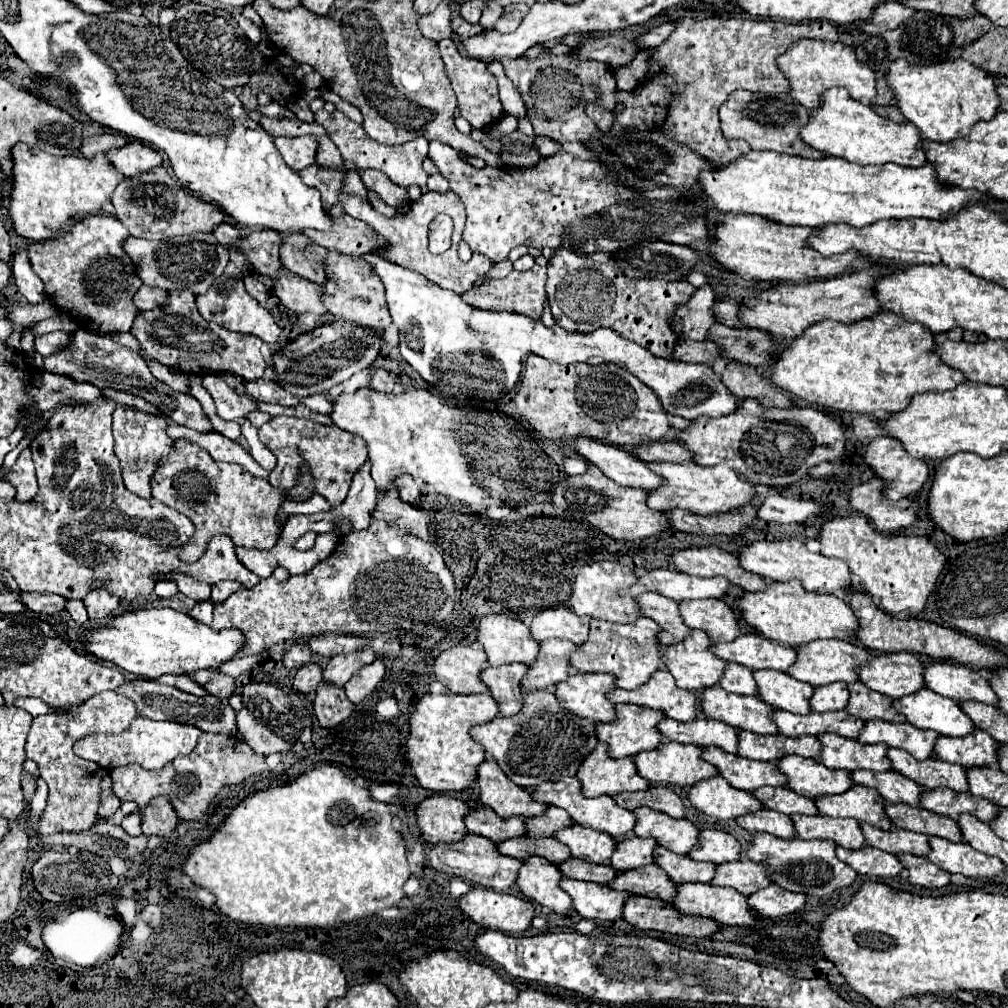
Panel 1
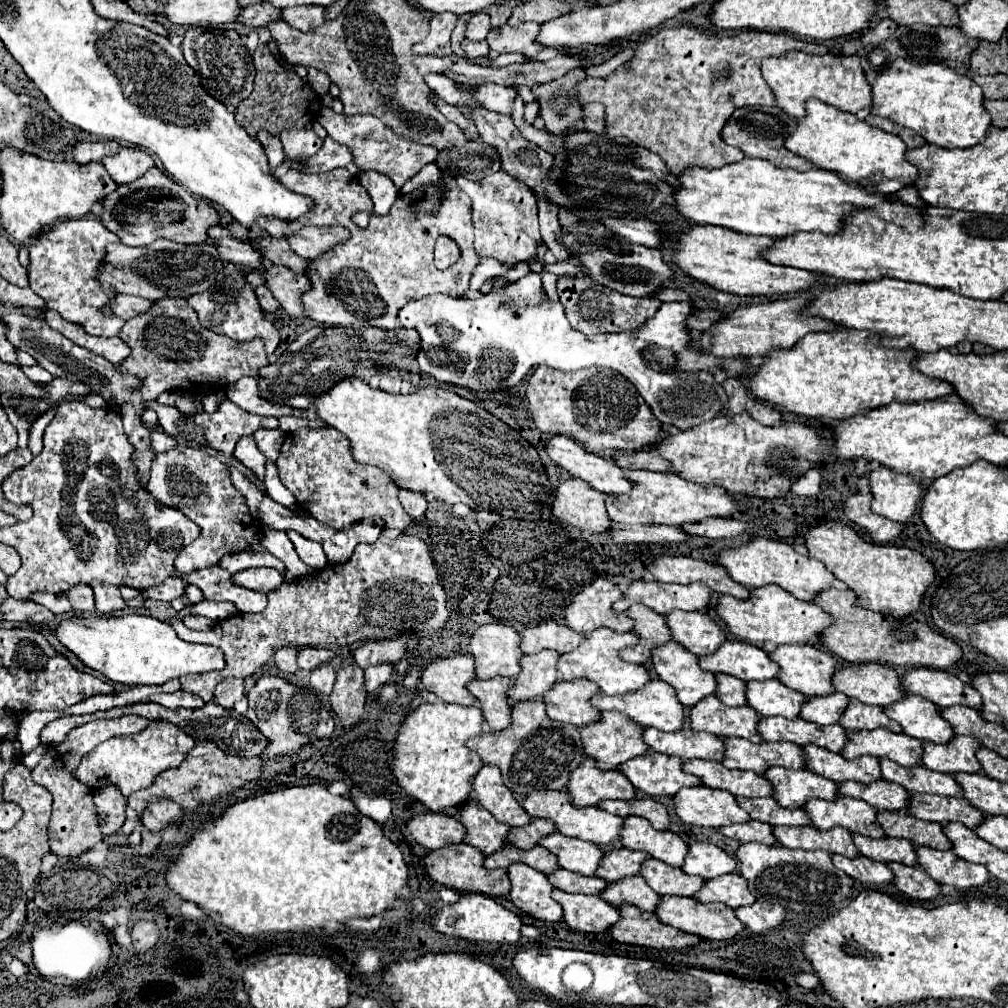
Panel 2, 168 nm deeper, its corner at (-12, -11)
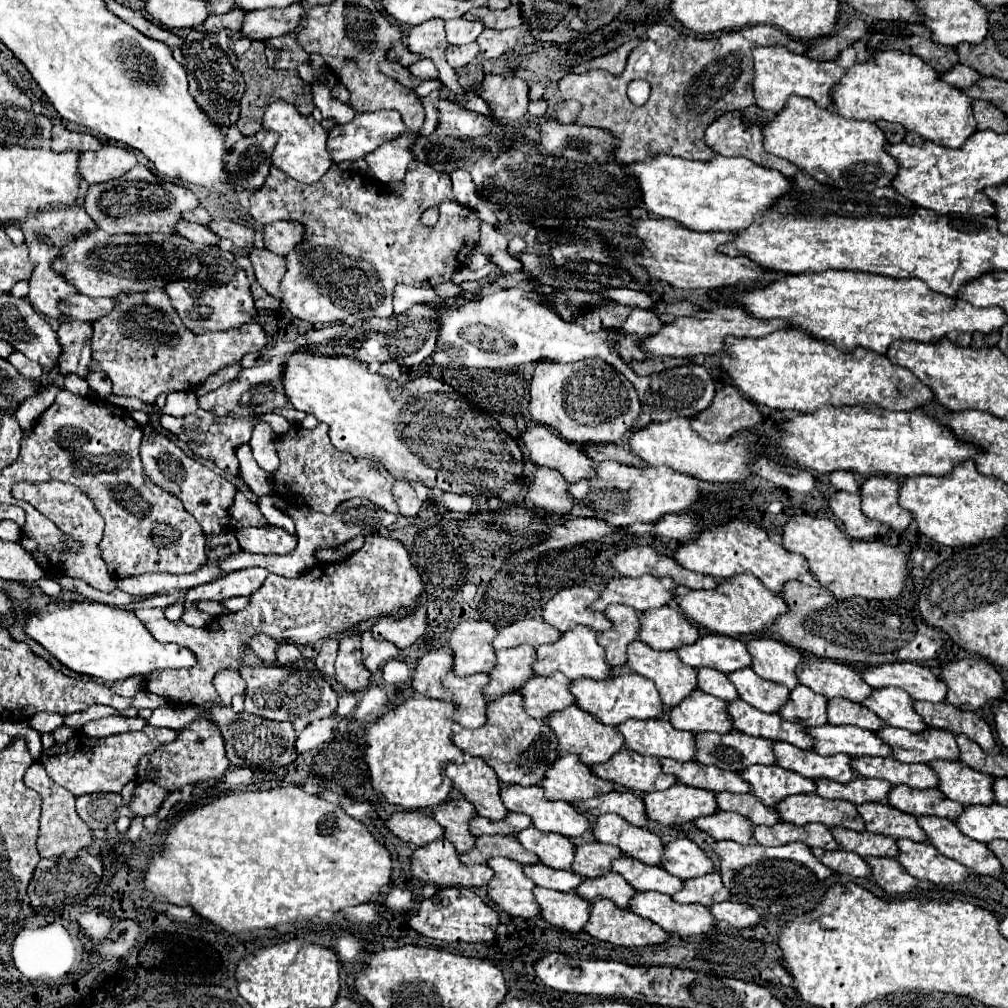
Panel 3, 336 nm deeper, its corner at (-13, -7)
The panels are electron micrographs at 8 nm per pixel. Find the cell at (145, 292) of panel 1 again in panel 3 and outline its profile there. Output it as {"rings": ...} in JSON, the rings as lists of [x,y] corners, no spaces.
{"rings":[[[76,293],[70,295],[68,299],[64,299],[64,303],[60,305],[60,311],[64,313],[64,321],[68,319],[82,319],[82,321],[96,321],[102,315],[108,315],[114,309],[116,299],[112,297],[98,297],[98,299],[90,299],[88,295]]]}

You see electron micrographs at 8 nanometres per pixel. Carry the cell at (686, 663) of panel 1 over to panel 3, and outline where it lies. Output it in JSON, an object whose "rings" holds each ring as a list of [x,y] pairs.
{"rings":[[[636,639],[634,643],[628,645],[628,665],[638,675],[654,679],[656,689],[660,693],[660,699],[666,707],[676,707],[678,703],[682,703],[682,699],[686,699],[686,695],[690,695],[698,687],[698,671],[684,665],[678,659],[676,651],[654,651],[654,649],[642,645],[640,639]]]}

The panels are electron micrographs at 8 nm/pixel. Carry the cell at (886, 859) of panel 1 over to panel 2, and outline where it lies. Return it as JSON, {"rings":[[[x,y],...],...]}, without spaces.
{"rings":[[[831,855],[833,865],[847,873],[851,879],[859,883],[869,883],[869,885],[879,885],[879,883],[889,883],[893,881],[893,875],[889,875],[887,865],[865,859],[865,857],[843,857],[843,855]]]}

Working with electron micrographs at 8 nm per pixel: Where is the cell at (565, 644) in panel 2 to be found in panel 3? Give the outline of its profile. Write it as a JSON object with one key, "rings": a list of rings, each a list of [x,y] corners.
{"rings":[[[522,619],[516,621],[508,627],[504,627],[498,637],[494,639],[494,647],[498,649],[510,649],[518,645],[546,645],[546,643],[556,643],[562,637],[562,633],[554,627],[550,627],[542,619]]]}

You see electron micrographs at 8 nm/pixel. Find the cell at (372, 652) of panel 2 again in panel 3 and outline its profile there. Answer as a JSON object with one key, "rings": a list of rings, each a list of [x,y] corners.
{"rings":[[[420,607],[414,615],[406,617],[406,619],[380,619],[374,627],[374,639],[376,641],[390,641],[394,643],[398,649],[406,649],[410,645],[416,643],[416,639],[424,633],[426,629],[426,609]]]}

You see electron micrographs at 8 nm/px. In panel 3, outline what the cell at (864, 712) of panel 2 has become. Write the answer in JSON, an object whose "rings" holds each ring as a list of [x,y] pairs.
{"rings":[[[830,699],[828,701],[828,723],[830,725],[858,725],[870,731],[878,731],[886,727],[878,715],[870,713],[860,703],[850,703],[846,699]]]}

